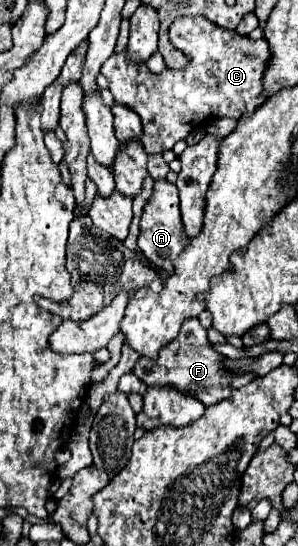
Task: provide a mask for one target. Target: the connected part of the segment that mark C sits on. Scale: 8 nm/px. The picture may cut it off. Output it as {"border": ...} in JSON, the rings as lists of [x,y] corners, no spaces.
{"border":[[[175,18],[175,22],[169,28],[169,38],[171,42],[183,50],[189,58],[191,64],[183,70],[163,70],[161,74],[153,74],[145,66],[133,66],[127,62],[125,52],[123,54],[113,54],[109,62],[101,66],[101,74],[107,76],[109,88],[117,100],[117,104],[133,108],[133,112],[139,114],[141,124],[143,124],[143,136],[141,144],[147,154],[161,154],[165,150],[171,150],[175,142],[183,140],[189,136],[193,128],[197,128],[201,122],[209,118],[235,118],[239,120],[243,114],[255,112],[263,102],[263,70],[265,70],[265,60],[269,60],[269,46],[265,38],[261,40],[249,40],[247,36],[239,36],[233,30],[223,30],[209,22],[207,18]]]}

